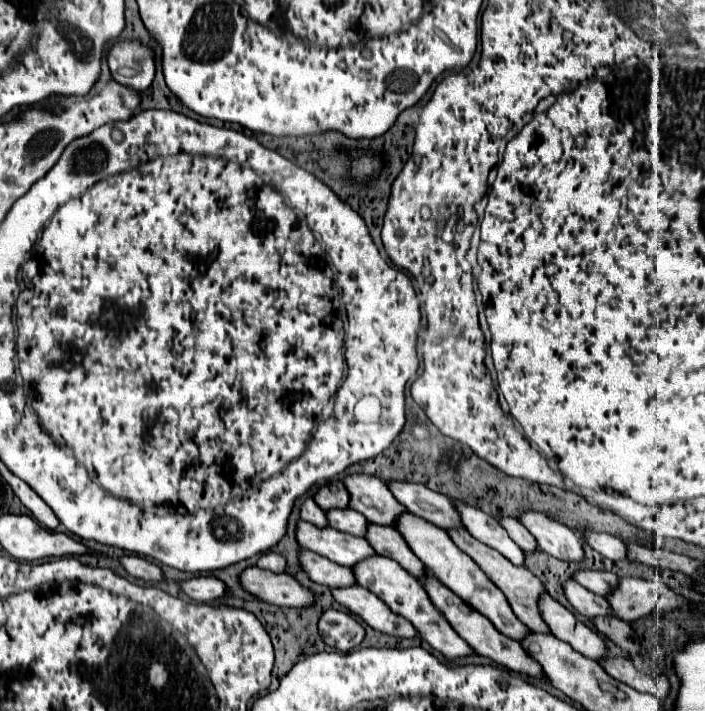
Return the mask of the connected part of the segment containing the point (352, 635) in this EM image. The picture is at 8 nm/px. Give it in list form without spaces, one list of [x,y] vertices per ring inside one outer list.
[[[332,608],[322,612],[318,620],[318,632],[328,646],[340,652],[352,650],[364,638],[364,628],[358,624],[356,618],[352,618],[346,612],[332,610]]]

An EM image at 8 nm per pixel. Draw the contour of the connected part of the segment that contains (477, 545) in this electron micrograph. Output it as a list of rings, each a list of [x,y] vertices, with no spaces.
[[[450,528],[450,530],[446,530],[446,532],[448,532],[450,538],[454,540],[454,544],[456,544],[462,552],[466,552],[466,554],[480,566],[480,570],[490,578],[490,582],[496,584],[496,586],[502,590],[502,594],[506,596],[506,600],[508,600],[512,612],[516,614],[516,618],[518,618],[522,624],[526,624],[530,630],[536,630],[536,632],[550,632],[550,630],[546,630],[542,618],[538,616],[538,608],[536,608],[538,594],[542,594],[542,592],[546,592],[546,590],[544,590],[542,582],[540,582],[532,572],[528,572],[524,566],[514,566],[514,564],[510,564],[502,554],[498,554],[496,550],[492,550],[492,548],[488,548],[486,544],[478,542],[476,538],[472,538],[464,528]]]

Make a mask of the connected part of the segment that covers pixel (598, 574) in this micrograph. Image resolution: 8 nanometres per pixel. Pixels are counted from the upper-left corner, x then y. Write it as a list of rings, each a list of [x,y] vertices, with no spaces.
[[[578,570],[578,572],[574,572],[572,578],[578,584],[582,584],[584,588],[588,588],[590,592],[596,592],[596,594],[602,594],[602,596],[608,594],[618,582],[616,574],[604,572],[604,570]]]

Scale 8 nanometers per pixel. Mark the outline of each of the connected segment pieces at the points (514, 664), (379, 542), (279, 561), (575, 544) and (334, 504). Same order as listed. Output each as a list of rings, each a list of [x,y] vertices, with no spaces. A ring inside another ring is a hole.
[[[426,574],[422,580],[422,586],[426,590],[426,594],[430,596],[430,602],[442,612],[442,616],[448,620],[448,624],[458,632],[458,636],[470,644],[470,648],[480,654],[480,656],[486,656],[490,660],[494,660],[496,664],[500,666],[506,666],[514,672],[522,672],[522,674],[528,674],[528,676],[542,676],[542,668],[538,668],[538,664],[522,650],[522,646],[518,642],[514,642],[512,638],[504,636],[502,632],[498,632],[490,620],[486,620],[482,614],[478,614],[474,608],[470,608],[462,598],[458,598],[454,592],[450,592],[442,582],[438,582],[432,574]]]
[[[368,524],[364,538],[368,540],[368,544],[374,548],[374,552],[378,556],[386,556],[390,560],[396,560],[406,572],[410,572],[416,578],[424,576],[426,568],[422,566],[422,562],[414,554],[410,554],[410,548],[406,546],[406,542],[400,538],[400,534],[392,526]]]
[[[266,552],[258,558],[256,562],[258,568],[264,568],[264,570],[270,570],[270,572],[284,572],[286,568],[286,560],[280,556],[280,554],[272,554],[272,552]]]
[[[524,512],[518,520],[536,538],[538,546],[550,556],[570,562],[584,558],[582,542],[578,536],[558,520],[552,520],[542,512]]]
[[[334,480],[334,482],[328,482],[322,488],[318,488],[318,492],[314,494],[314,502],[322,510],[346,508],[348,506],[348,492],[346,492],[346,488],[344,488],[342,482]]]

